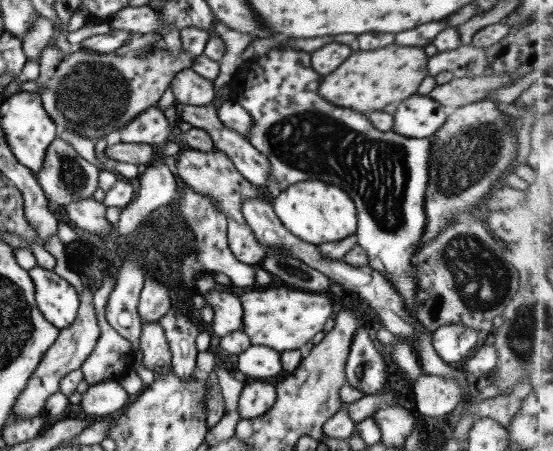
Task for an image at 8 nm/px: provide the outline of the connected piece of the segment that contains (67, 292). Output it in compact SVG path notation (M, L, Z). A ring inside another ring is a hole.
M35 266L27 271L41 316L59 331L75 320L79 301L75 289L52 271Z

